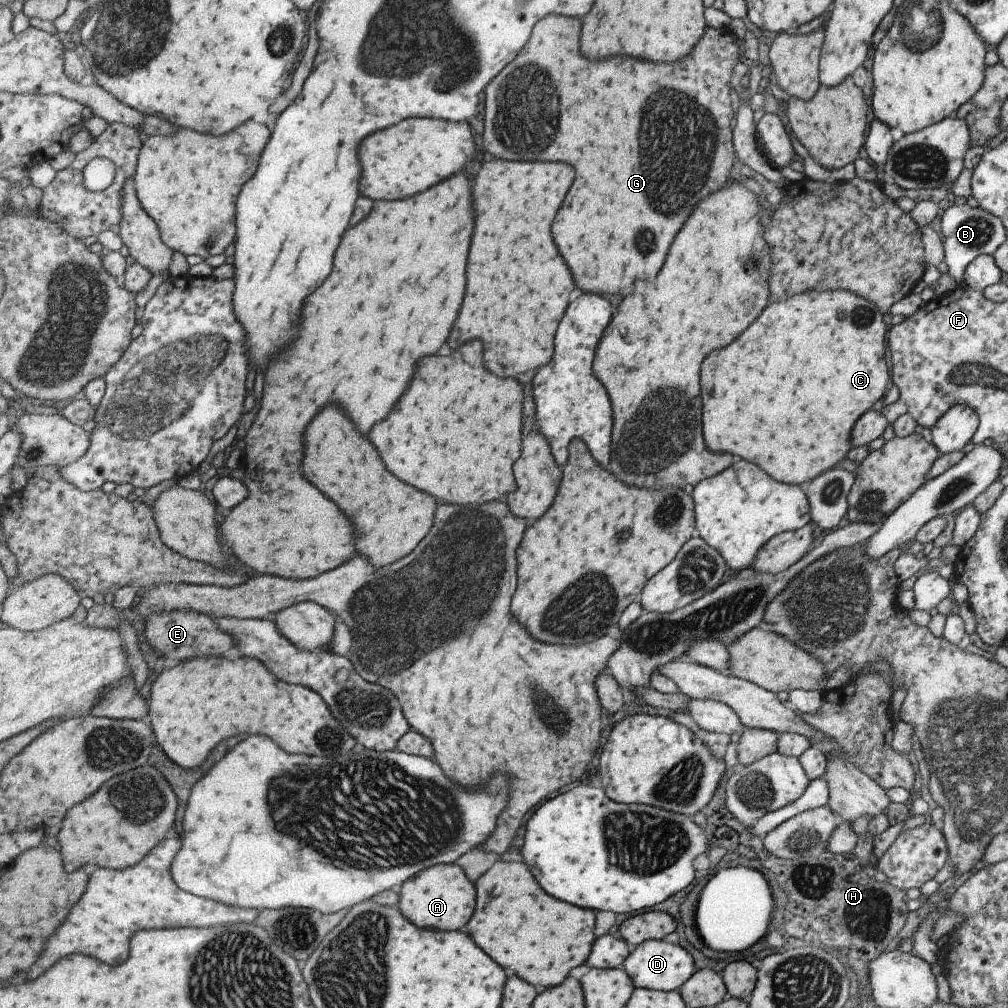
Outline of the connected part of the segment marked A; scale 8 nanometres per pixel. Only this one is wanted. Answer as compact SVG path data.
M439 864L429 870L423 870L409 882L405 882L405 886L401 890L401 898L399 898L399 906L405 914L405 918L409 918L411 922L421 928L427 930L433 928L433 930L441 930L441 932L443 932L443 928L445 930L463 928L471 920L471 916L475 912L475 904L477 904L475 883L467 878L463 868L457 864Z

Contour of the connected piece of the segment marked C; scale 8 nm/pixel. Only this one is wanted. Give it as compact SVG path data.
M803 290L769 304L729 346L715 350L701 364L701 416L707 450L747 458L785 484L809 483L831 469L847 456L853 422L884 397L889 382L884 337L885 324L877 306L845 290Z

